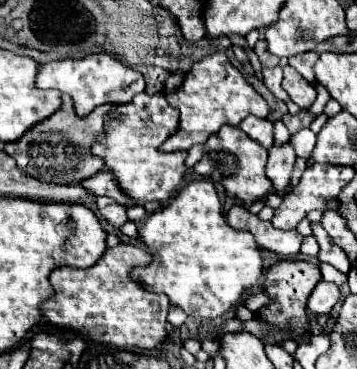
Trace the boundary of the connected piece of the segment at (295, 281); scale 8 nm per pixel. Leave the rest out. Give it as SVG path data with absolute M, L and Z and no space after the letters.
M278 261L276 265L272 265L266 275L264 275L264 293L270 297L270 301L258 311L260 319L270 325L270 327L278 327L280 333L266 333L262 337L264 343L270 345L280 345L282 341L290 339L290 333L294 333L294 341L296 343L304 343L310 339L310 319L306 313L306 301L312 293L312 289L316 287L316 283L322 279L320 269L316 263L308 263L308 261Z

